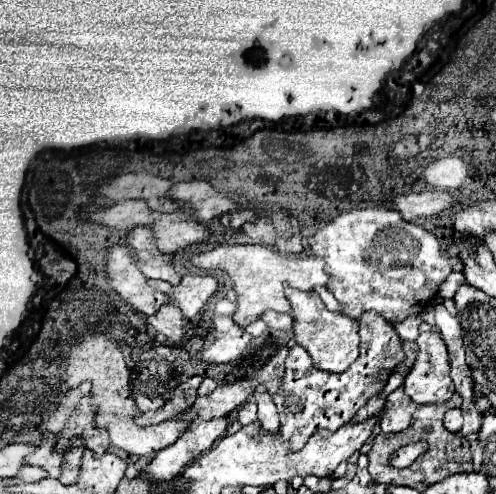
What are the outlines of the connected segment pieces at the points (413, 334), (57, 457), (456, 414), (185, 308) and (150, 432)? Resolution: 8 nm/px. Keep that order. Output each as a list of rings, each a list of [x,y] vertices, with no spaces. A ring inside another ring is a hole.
[[[412,315],[410,319],[406,319],[406,321],[402,321],[402,323],[396,323],[394,327],[396,327],[396,333],[400,335],[400,339],[416,341],[418,335],[420,335],[420,331],[418,331],[420,323],[422,323],[422,317],[420,317],[420,315]]]
[[[58,437],[46,439],[42,445],[36,447],[36,451],[32,455],[26,457],[26,463],[40,465],[40,467],[44,467],[48,471],[50,477],[58,477],[62,473],[64,453],[56,451],[56,443],[58,443]]]
[[[448,409],[444,415],[444,427],[452,433],[458,433],[462,427],[462,411],[460,409]]]
[[[184,275],[182,283],[170,289],[170,299],[186,317],[194,317],[218,291],[220,283],[212,275]]]
[[[92,335],[86,337],[84,341],[76,343],[68,355],[68,373],[70,377],[82,377],[84,381],[92,383],[92,397],[90,401],[98,407],[98,415],[96,415],[96,425],[98,427],[108,427],[110,433],[110,441],[112,445],[124,449],[126,453],[132,455],[154,455],[160,449],[170,447],[172,443],[176,443],[176,439],[188,431],[188,427],[192,425],[182,421],[182,419],[168,419],[164,423],[158,425],[150,425],[150,427],[140,427],[136,425],[136,417],[140,415],[140,409],[136,407],[132,393],[130,393],[130,371],[116,371],[116,369],[126,369],[126,367],[116,367],[116,365],[126,365],[124,357],[120,353],[120,349],[116,347],[116,343],[106,337],[106,335]]]

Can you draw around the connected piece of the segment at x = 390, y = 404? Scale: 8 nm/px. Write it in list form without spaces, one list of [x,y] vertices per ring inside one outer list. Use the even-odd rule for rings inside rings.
[[[398,387],[394,393],[388,395],[386,405],[384,405],[384,413],[380,415],[382,433],[406,431],[412,421],[414,411],[416,411],[416,403],[404,393],[402,387]]]

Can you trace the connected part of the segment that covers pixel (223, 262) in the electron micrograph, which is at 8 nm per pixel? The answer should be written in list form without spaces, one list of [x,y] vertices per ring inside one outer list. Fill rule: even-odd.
[[[220,245],[204,253],[194,253],[192,257],[194,267],[200,269],[222,269],[234,283],[234,291],[238,293],[238,311],[234,313],[234,321],[240,327],[250,325],[260,317],[260,297],[256,297],[256,285],[264,285],[264,311],[278,311],[290,313],[290,303],[284,295],[284,283],[298,287],[302,291],[314,291],[316,285],[328,285],[328,275],[324,271],[324,259],[316,259],[310,255],[276,255],[264,245]]]

